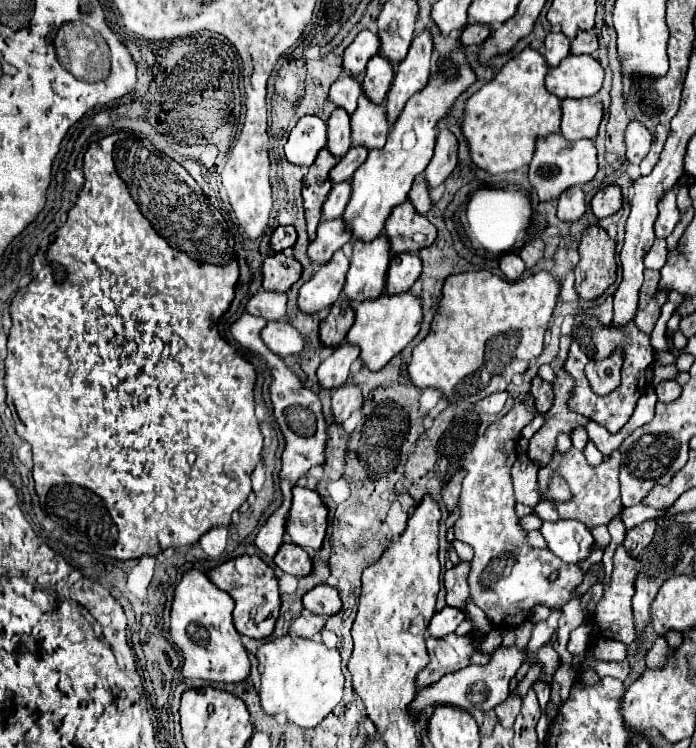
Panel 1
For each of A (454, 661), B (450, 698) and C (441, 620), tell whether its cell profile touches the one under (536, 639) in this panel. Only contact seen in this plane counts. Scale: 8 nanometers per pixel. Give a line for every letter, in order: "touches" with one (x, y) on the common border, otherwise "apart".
A: apart
B: touches (537, 650)
C: apart

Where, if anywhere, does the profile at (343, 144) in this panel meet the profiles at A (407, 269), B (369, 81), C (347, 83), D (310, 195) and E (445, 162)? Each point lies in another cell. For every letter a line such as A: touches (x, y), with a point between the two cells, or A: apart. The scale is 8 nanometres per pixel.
A: apart
B: apart
C: touches (344, 110)
D: touches (331, 154)
E: apart

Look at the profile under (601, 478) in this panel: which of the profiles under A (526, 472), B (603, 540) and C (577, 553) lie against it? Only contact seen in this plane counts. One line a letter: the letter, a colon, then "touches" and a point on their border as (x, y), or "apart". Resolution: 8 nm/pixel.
A: touches (537, 483)
B: touches (597, 526)
C: touches (577, 521)

